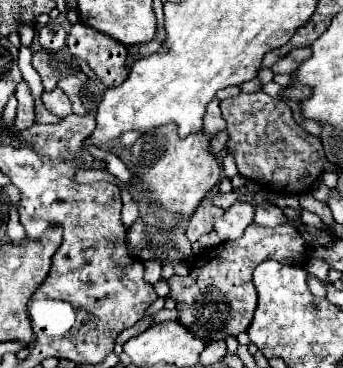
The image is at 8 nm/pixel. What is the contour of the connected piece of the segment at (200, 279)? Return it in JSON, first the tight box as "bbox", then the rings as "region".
{"bbox":[169,224,305,342],"region":[[[250,224],[241,240],[223,242],[213,248],[211,258],[201,264],[193,264],[189,276],[171,276],[169,296],[177,302],[179,322],[207,342],[225,340],[229,334],[237,336],[239,332],[245,332],[257,306],[257,292],[251,282],[251,274],[257,264],[265,260],[277,260],[291,266],[301,266],[305,262],[305,242],[293,226],[283,224],[270,228]]]}

